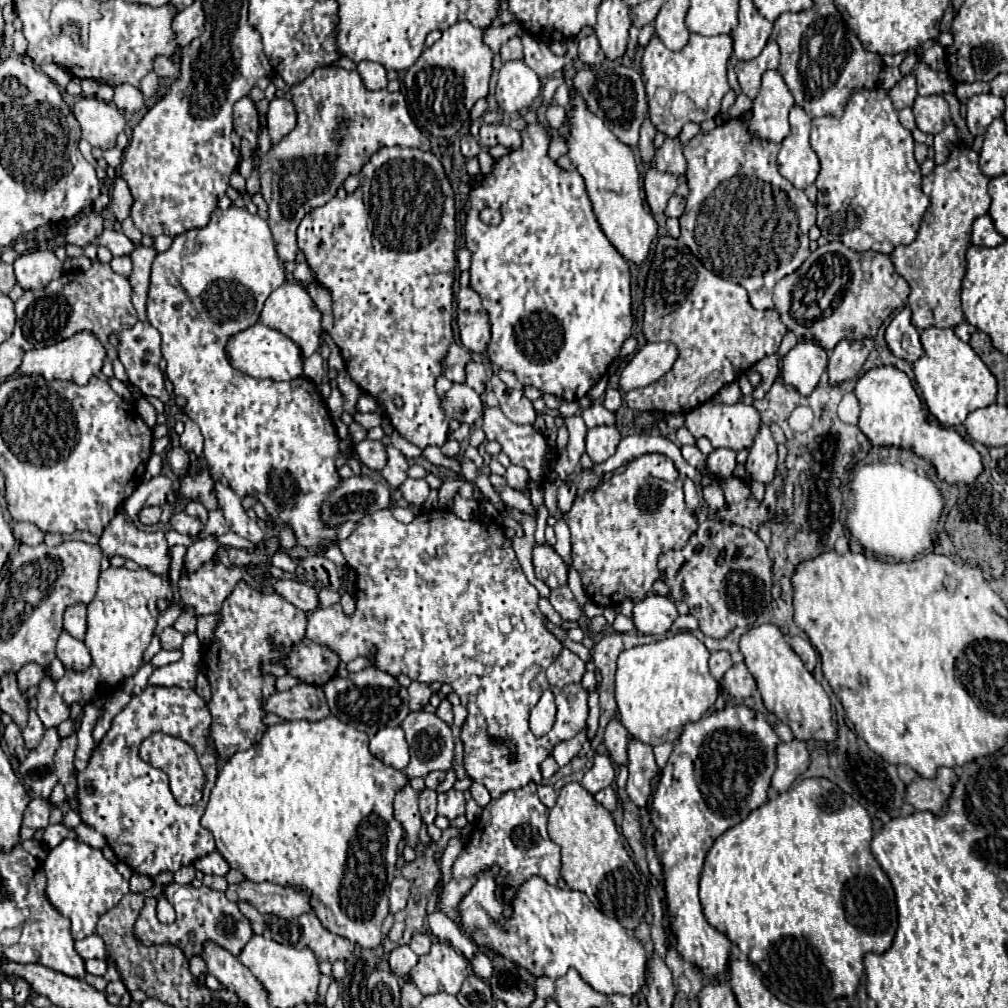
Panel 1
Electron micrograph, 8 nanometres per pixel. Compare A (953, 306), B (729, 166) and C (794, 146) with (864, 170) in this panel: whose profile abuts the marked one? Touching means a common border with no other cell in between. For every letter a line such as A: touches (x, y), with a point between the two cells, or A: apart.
A: touches (921, 218)
B: touches (816, 212)
C: touches (814, 151)

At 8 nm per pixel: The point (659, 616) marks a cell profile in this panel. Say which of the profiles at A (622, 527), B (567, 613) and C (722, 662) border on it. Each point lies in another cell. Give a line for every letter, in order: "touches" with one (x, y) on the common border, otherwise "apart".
A: touches (643, 598)
B: apart
C: apart

